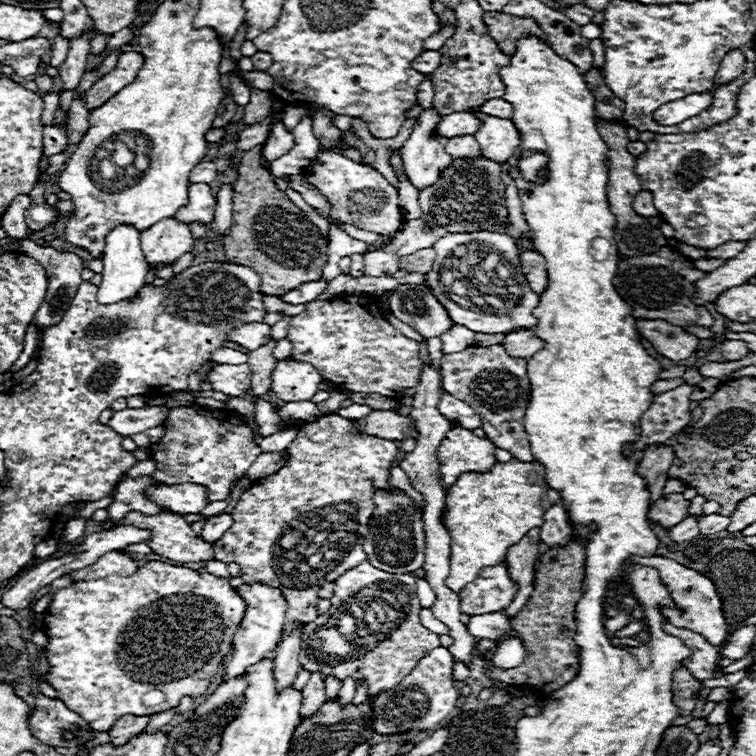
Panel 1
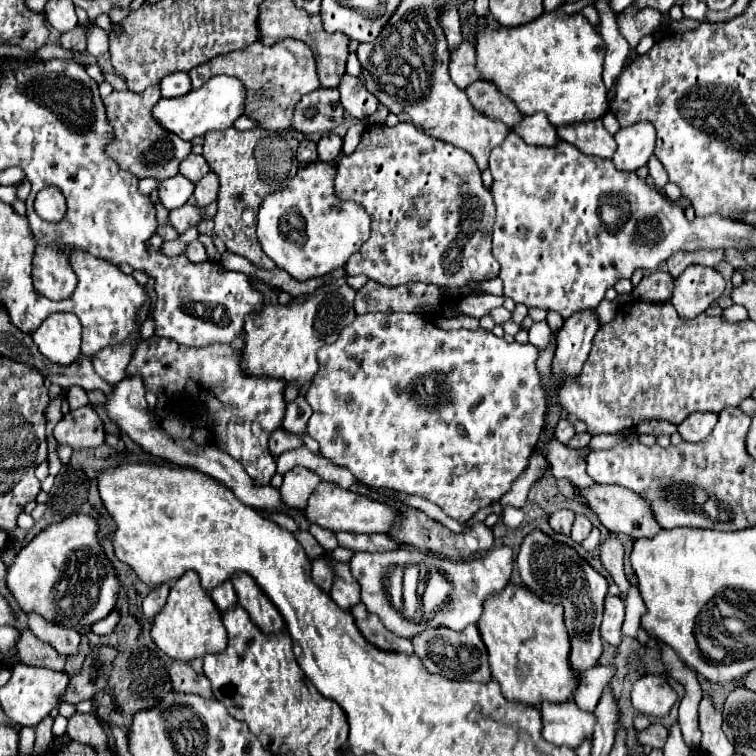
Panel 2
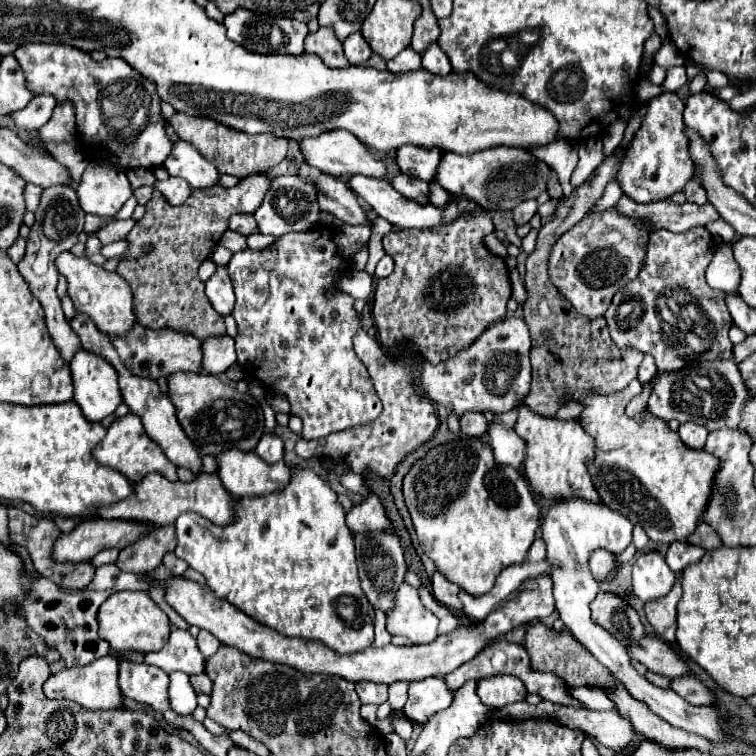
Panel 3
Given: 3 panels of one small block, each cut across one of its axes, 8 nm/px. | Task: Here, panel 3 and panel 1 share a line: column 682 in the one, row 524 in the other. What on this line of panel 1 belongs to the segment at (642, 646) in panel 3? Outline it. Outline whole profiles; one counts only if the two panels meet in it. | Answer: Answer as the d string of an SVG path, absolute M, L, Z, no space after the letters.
M680 492L664 494L660 500L656 500L650 506L648 518L664 528L672 528L688 516L688 506L690 506L690 500L686 500L684 494Z

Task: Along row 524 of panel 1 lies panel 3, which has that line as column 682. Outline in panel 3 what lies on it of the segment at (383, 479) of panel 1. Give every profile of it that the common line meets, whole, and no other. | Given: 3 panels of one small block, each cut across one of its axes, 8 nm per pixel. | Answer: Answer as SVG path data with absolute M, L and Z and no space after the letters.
M692 228L692 232L674 234L668 230L658 230L648 236L648 252L644 258L644 268L638 272L636 280L630 280L616 296L608 312L604 314L610 336L620 348L636 348L642 354L656 358L658 372L672 372L686 368L698 360L722 360L732 358L732 342L728 330L732 326L732 316L724 304L724 294L706 284L704 272L714 256L714 242L706 228Z

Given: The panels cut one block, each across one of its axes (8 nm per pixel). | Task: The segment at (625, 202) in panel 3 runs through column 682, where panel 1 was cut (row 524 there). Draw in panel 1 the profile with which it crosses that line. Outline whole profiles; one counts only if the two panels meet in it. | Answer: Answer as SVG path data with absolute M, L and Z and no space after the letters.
M218 514L218 516L210 516L204 526L202 526L202 538L208 542L216 542L220 540L220 536L232 526L232 514Z

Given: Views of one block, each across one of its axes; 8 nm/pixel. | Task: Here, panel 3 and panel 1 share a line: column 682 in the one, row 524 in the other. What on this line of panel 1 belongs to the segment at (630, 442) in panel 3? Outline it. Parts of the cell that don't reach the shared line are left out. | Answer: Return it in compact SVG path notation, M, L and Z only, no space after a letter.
M512 458L510 462L496 462L496 466L492 466L492 470L488 470L486 474L462 474L446 494L446 510L442 516L442 524L452 538L452 570L446 578L446 584L454 592L460 592L460 588L472 582L482 568L502 562L506 558L508 546L516 544L530 528L540 526L544 522L546 508L556 504L558 500L560 494L544 484L544 466L540 466L538 462L524 464Z

